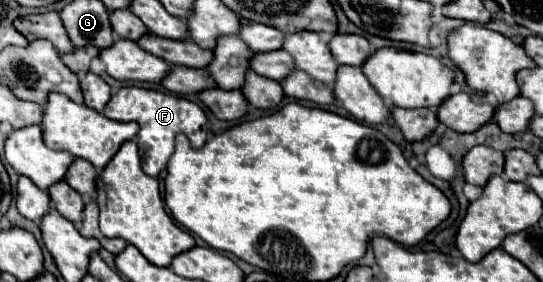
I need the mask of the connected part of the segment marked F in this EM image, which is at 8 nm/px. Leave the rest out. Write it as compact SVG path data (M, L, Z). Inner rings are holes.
M135 86L121 88L117 94L111 96L103 114L117 122L135 120L141 126L135 140L139 146L143 172L153 178L167 166L167 160L171 158L173 142L175 142L177 134L185 134L193 148L201 148L207 142L207 134L209 134L207 116L195 102L191 102L183 96L159 92L159 90L145 90L145 88L135 88Z

